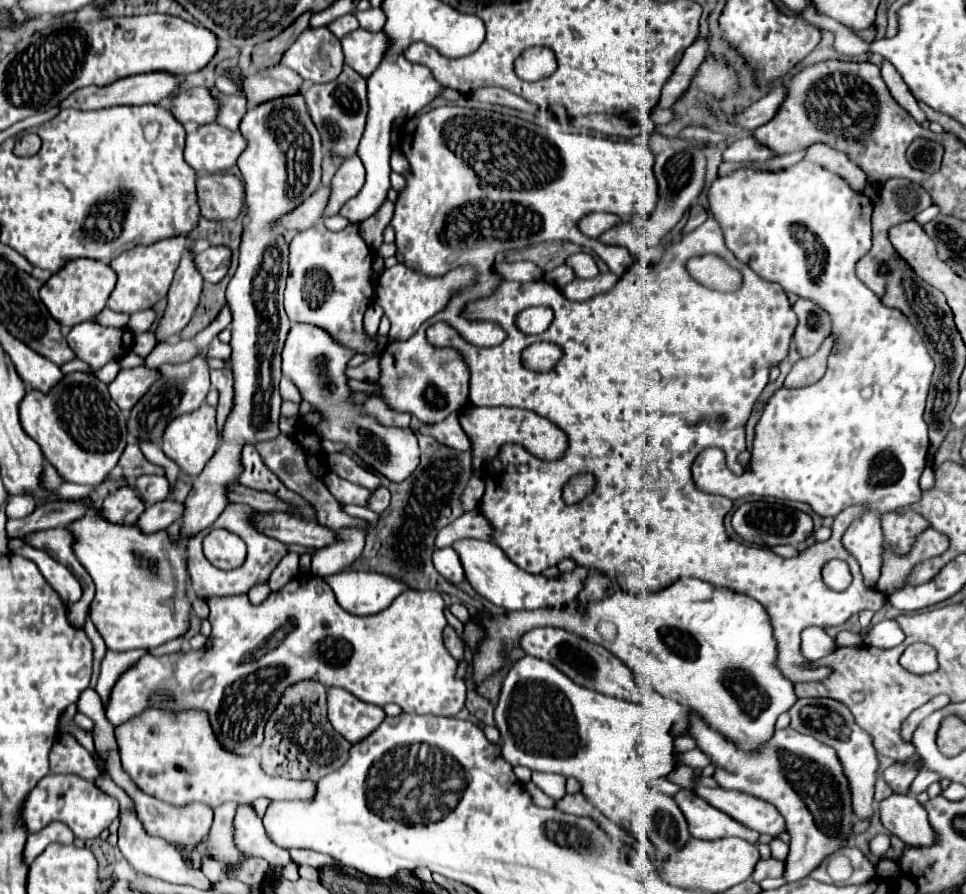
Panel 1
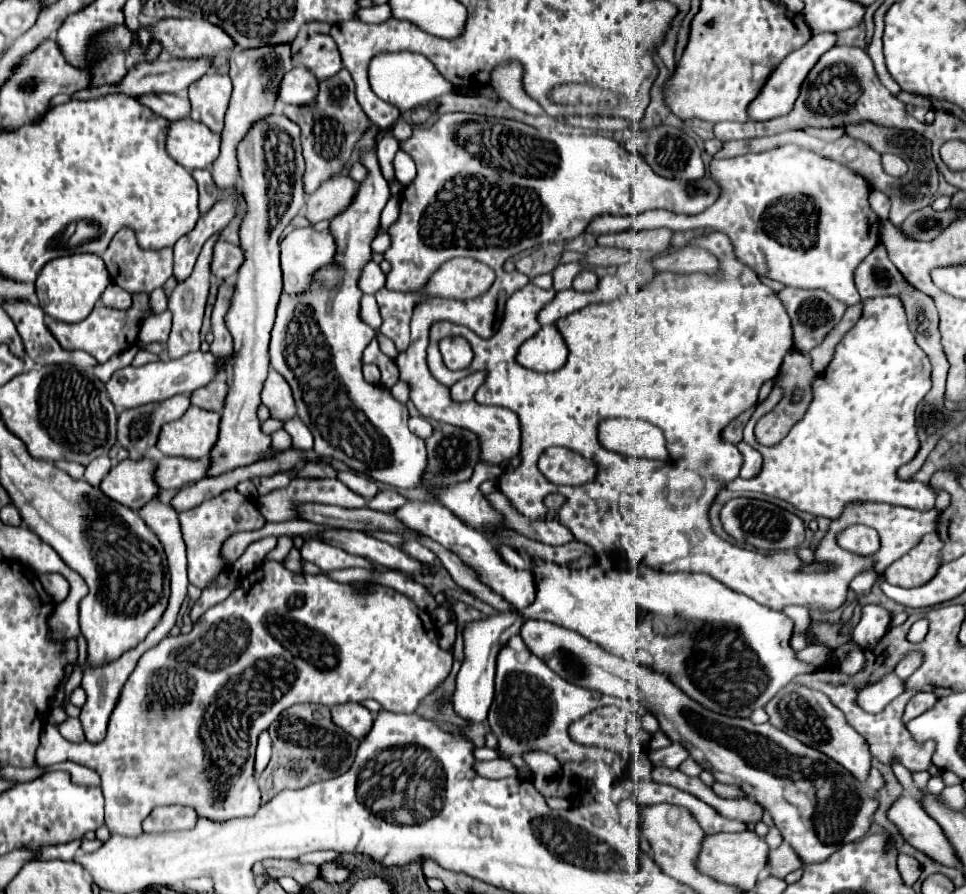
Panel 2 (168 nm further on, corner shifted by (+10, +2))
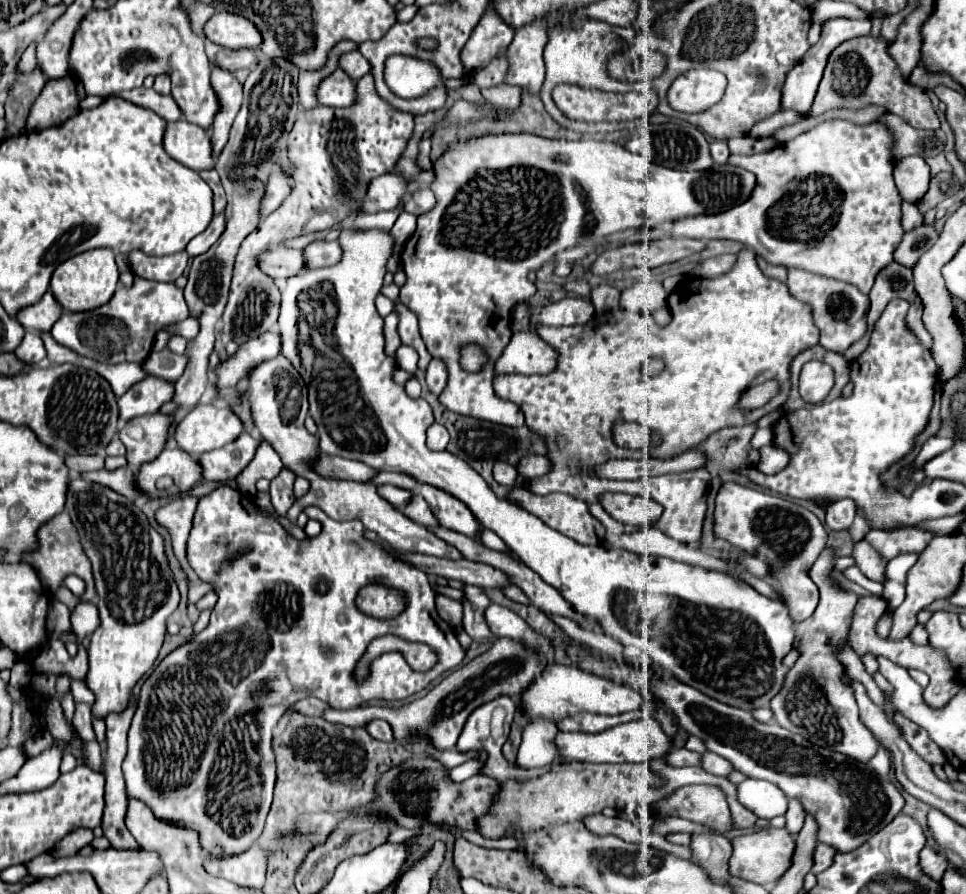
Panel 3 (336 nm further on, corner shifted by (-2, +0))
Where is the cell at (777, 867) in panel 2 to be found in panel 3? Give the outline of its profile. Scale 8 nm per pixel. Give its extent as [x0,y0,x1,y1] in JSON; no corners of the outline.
[811,844,835,874]

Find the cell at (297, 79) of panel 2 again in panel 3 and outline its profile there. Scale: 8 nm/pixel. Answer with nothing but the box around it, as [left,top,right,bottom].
[317,68,355,108]

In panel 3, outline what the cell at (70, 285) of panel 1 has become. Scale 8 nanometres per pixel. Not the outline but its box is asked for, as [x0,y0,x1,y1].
[51,248,119,312]

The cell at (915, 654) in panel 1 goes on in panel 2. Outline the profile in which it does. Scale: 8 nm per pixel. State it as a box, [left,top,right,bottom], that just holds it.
[895,654,921,678]

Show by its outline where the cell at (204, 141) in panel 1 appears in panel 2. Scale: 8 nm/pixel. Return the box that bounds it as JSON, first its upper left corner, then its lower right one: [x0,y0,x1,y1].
[165,118,219,172]

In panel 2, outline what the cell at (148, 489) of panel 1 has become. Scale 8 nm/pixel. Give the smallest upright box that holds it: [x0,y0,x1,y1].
[155,456,211,490]

